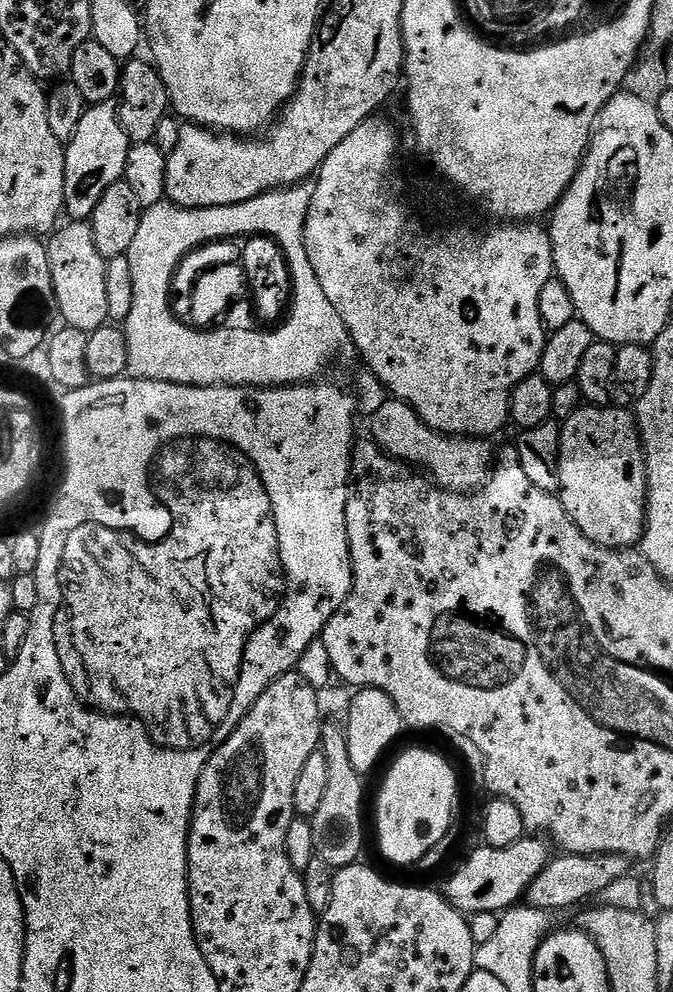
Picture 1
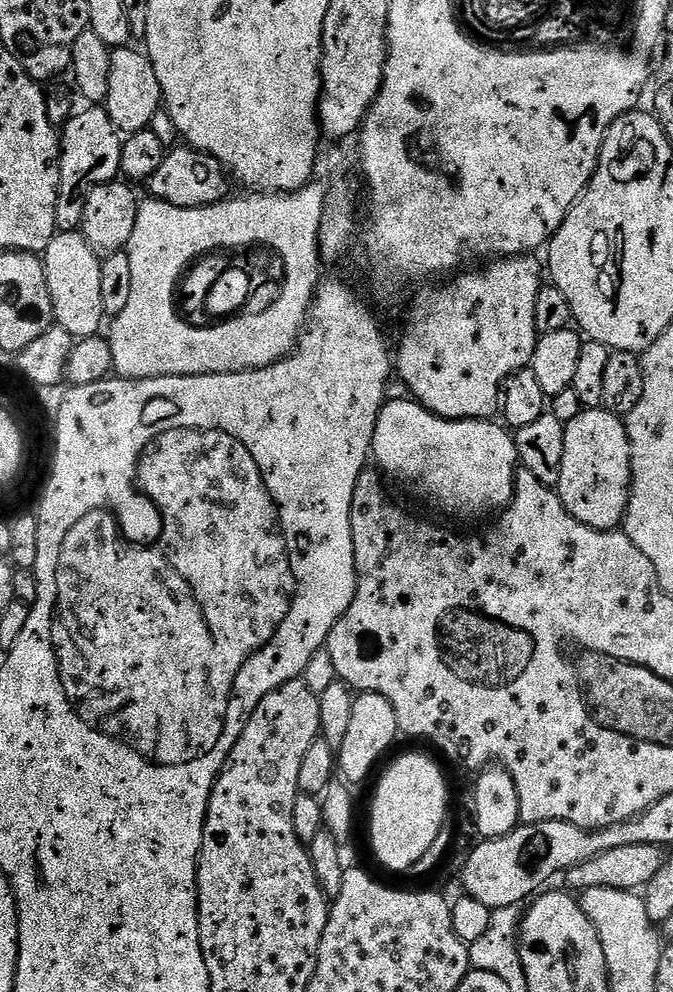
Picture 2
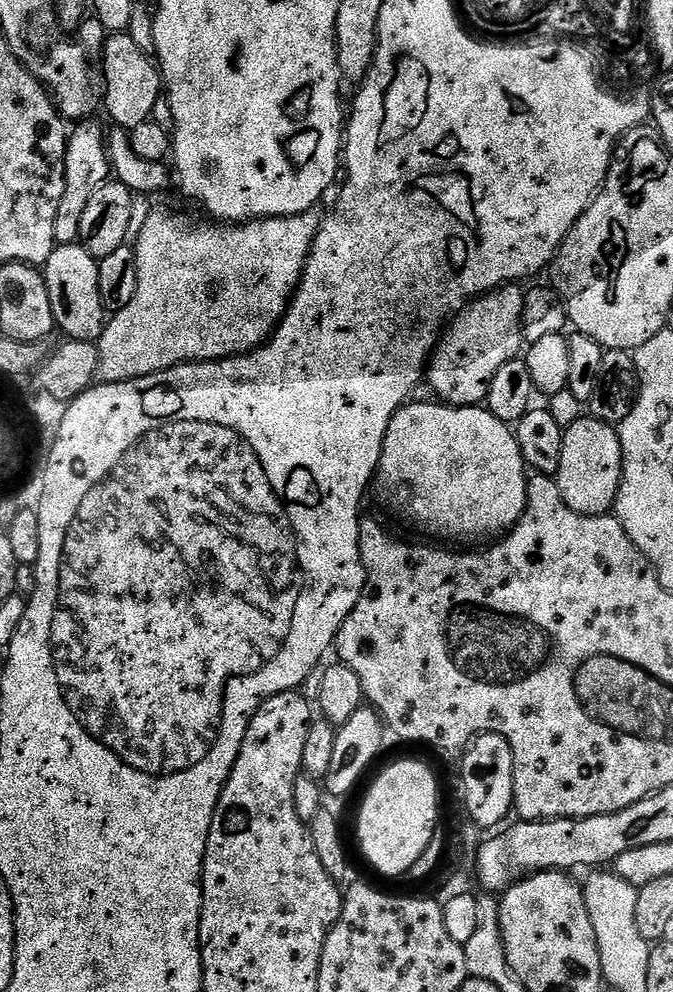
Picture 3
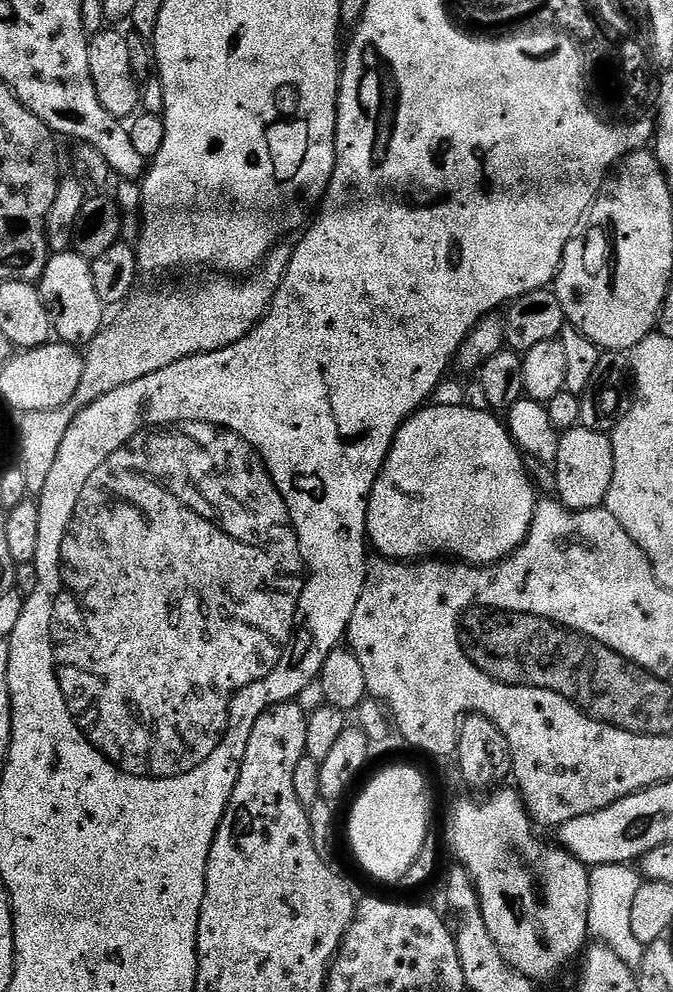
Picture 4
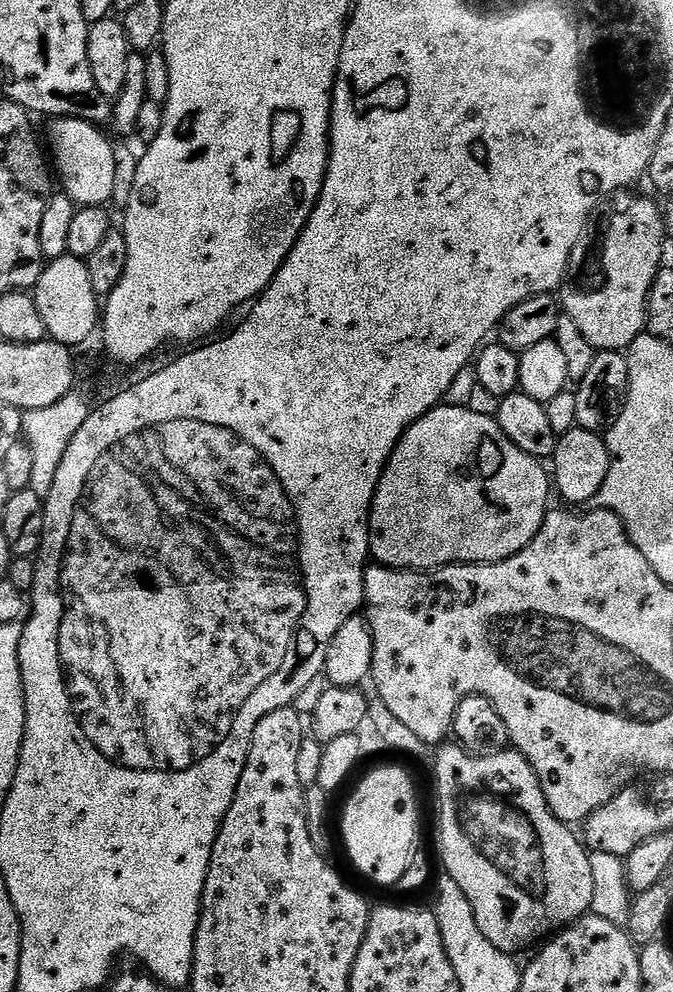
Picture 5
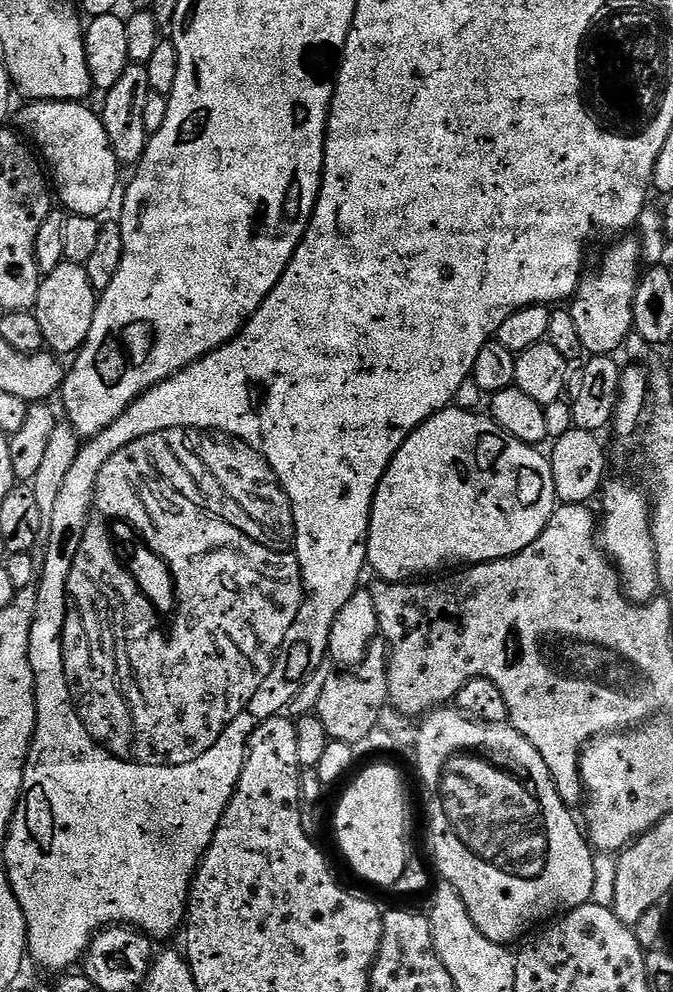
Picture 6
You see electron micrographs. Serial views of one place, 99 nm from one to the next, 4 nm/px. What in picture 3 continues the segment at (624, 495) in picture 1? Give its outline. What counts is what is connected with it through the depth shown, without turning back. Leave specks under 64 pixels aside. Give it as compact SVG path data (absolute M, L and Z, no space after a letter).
M581 418L564 429L562 462L554 477L570 510L587 516L606 516L615 509L620 480L624 477L624 455L619 431L600 420Z

